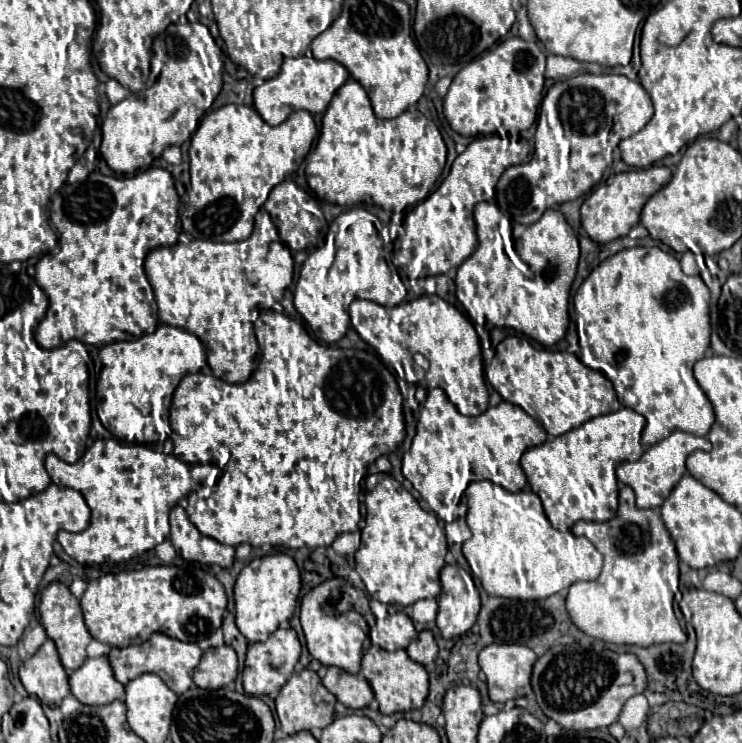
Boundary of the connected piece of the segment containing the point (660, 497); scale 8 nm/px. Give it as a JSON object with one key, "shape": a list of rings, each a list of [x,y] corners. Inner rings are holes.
{"shape":[[[672,432],[668,438],[664,438],[662,442],[650,446],[640,460],[632,462],[622,462],[616,468],[616,476],[622,484],[630,486],[636,494],[636,506],[638,508],[658,508],[662,506],[662,502],[670,496],[670,492],[674,490],[674,486],[680,482],[680,478],[686,474],[686,458],[688,458],[688,448],[686,444],[690,444],[694,436],[688,432]]]}

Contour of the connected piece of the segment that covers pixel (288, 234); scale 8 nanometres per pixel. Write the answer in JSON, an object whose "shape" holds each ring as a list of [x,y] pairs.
{"shape":[[[284,180],[282,184],[274,186],[274,190],[270,192],[264,208],[272,216],[280,238],[284,240],[284,244],[292,252],[314,248],[318,240],[318,234],[320,234],[323,227],[321,220],[324,216],[317,199],[312,198],[308,192],[304,192],[300,186],[296,186],[292,180]]]}

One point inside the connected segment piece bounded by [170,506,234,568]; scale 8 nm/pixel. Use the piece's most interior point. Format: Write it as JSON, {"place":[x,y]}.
{"place":[189,543]}

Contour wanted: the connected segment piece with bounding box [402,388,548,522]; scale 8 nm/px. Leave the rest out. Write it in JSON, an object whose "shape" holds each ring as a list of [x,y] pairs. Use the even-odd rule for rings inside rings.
{"shape":[[[434,388],[422,404],[410,456],[404,456],[402,462],[402,474],[440,520],[452,522],[458,518],[458,504],[470,482],[490,480],[508,492],[520,492],[528,484],[520,456],[524,450],[544,444],[546,438],[546,430],[520,406],[502,402],[480,416],[462,416],[444,390]]]}

